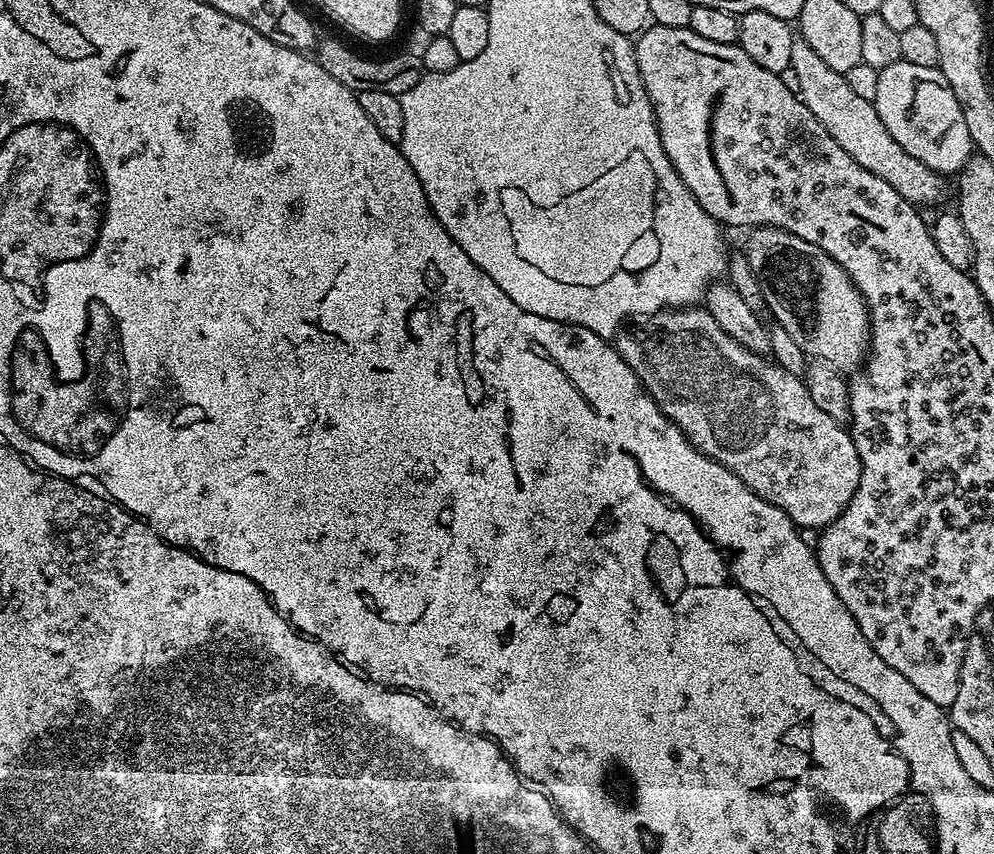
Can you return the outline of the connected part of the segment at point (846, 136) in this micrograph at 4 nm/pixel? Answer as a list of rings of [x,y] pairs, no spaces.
[[[799,38],[790,49],[790,62],[799,77],[800,101],[808,107],[810,114],[814,114],[814,118],[818,118],[818,122],[822,122],[822,126],[826,126],[826,134],[830,134],[830,138],[834,138],[834,142],[838,142],[838,146],[842,146],[842,150],[858,162],[858,166],[890,182],[902,198],[914,205],[936,204],[943,198],[945,177],[913,155],[906,154],[906,150],[890,138],[886,126],[882,126],[882,118],[878,118],[875,103],[862,98],[845,73],[830,70],[830,66],[826,66],[826,62],[822,62],[822,58],[818,58],[816,51],[810,47],[810,42]]]

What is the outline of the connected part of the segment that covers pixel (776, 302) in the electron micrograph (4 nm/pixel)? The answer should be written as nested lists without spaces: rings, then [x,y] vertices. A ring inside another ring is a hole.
[[[754,228],[747,233],[750,268],[765,294],[767,311],[805,355],[823,361],[841,374],[865,363],[870,351],[868,303],[854,282],[818,246],[781,228]]]

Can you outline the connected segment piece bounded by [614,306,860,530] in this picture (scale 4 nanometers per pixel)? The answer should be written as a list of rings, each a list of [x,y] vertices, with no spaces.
[[[704,306],[669,308],[662,312],[655,312],[653,316],[647,317],[643,322],[637,324],[640,324],[637,328],[625,327],[617,332],[614,337],[614,346],[626,362],[626,366],[630,366],[630,370],[634,370],[634,374],[640,379],[642,386],[654,398],[654,402],[662,410],[662,414],[666,414],[666,418],[670,422],[674,422],[680,427],[682,434],[695,448],[702,454],[709,456],[714,462],[726,466],[726,470],[730,470],[738,478],[742,478],[744,485],[750,490],[754,490],[754,494],[758,494],[758,498],[778,506],[778,510],[785,512],[793,524],[801,530],[807,530],[807,528],[823,530],[830,522],[838,519],[842,510],[846,510],[850,498],[854,498],[854,494],[858,490],[860,481],[858,450],[852,441],[851,431],[847,427],[841,426],[834,418],[830,418],[829,414],[826,414],[810,398],[810,390],[807,389],[805,381],[801,377],[787,373],[771,359],[755,356],[750,350],[746,350],[746,346],[734,342],[734,338],[730,338],[730,334],[726,334],[726,330],[722,330],[722,326],[718,326],[718,322],[714,322],[714,318]]]

